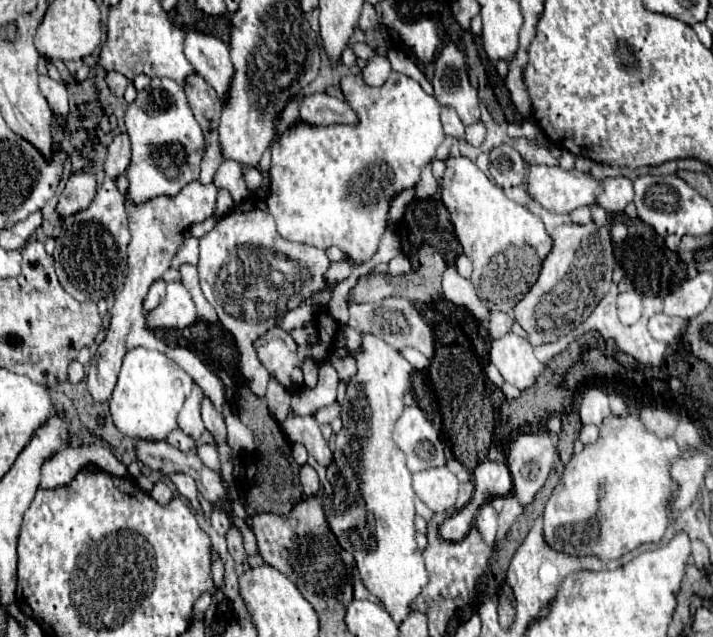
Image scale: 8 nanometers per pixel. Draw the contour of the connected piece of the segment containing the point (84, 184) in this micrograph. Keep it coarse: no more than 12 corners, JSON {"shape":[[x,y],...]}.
{"shape":[[73,173],[57,211],[87,209],[97,193],[93,173]]}

